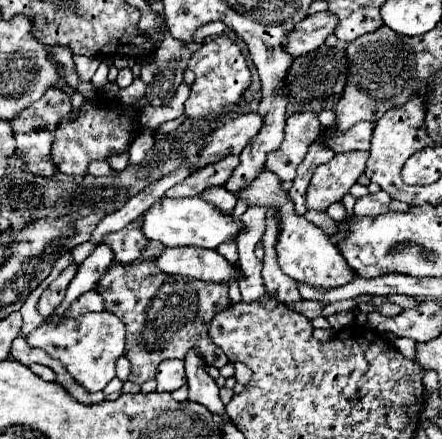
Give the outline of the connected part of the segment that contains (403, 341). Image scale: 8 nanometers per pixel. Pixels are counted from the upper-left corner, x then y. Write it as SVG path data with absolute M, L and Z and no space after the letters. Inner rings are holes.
M398 338L394 342L394 346L398 348L398 352L410 360L414 360L414 354L416 354L416 342L412 338Z

